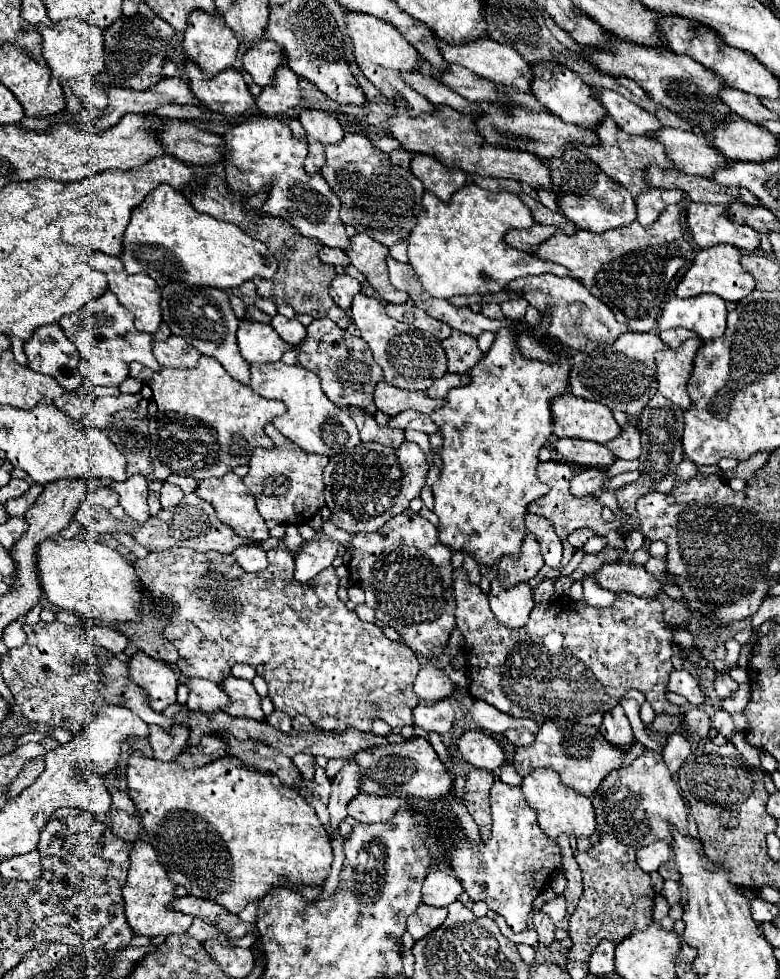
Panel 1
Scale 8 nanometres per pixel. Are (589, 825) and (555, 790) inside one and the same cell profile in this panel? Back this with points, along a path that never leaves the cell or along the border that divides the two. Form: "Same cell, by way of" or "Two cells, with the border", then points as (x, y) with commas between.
Same cell, by way of (575, 804)

